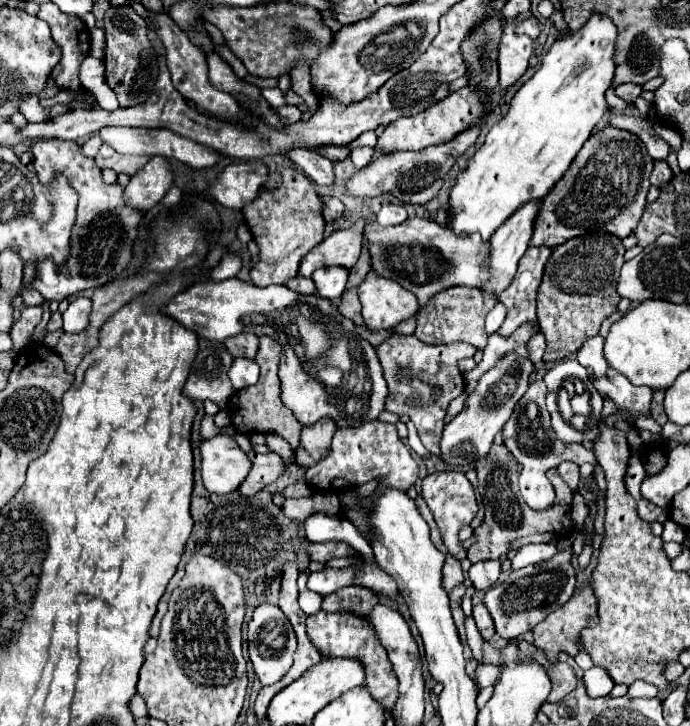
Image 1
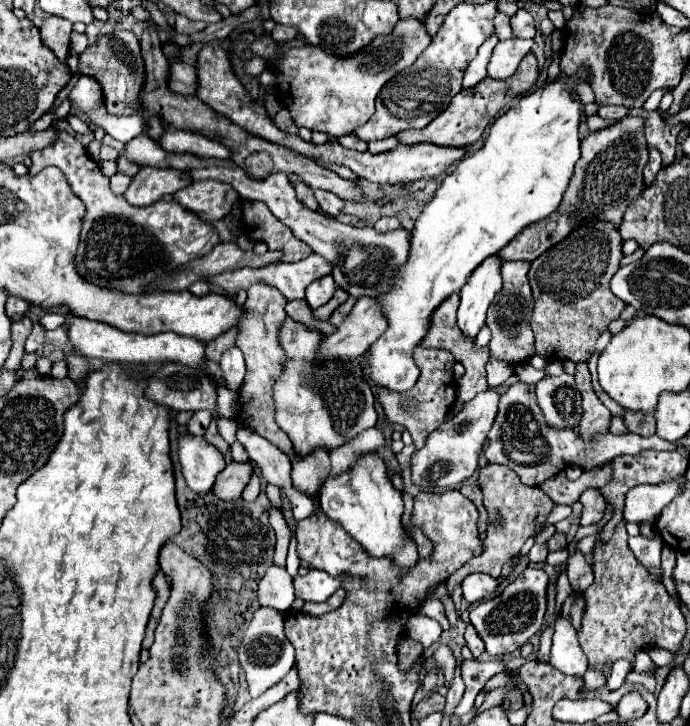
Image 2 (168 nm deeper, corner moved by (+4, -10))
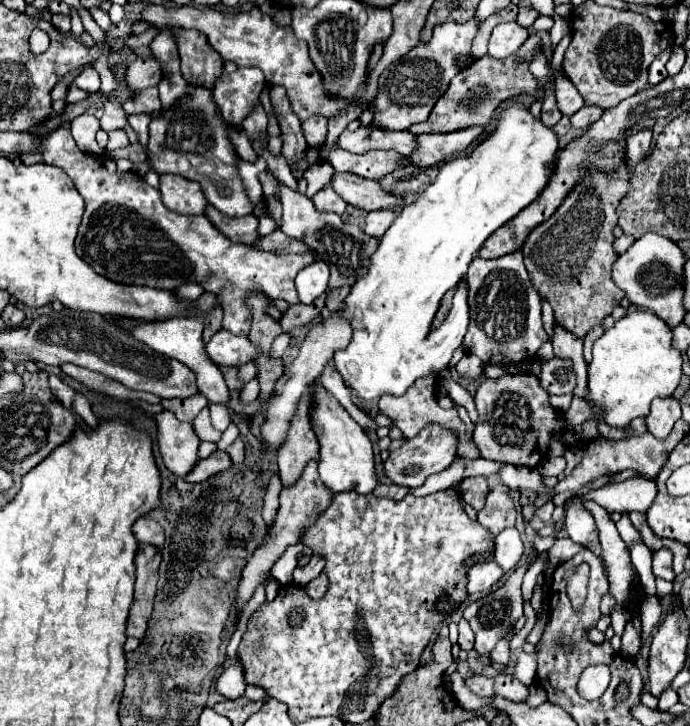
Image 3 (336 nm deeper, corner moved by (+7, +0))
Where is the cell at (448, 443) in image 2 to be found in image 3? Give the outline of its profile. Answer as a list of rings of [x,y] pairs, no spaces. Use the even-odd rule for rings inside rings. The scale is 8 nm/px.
[[[429,424],[415,438],[405,440],[399,450],[389,454],[389,458],[385,462],[385,474],[395,484],[401,484],[401,486],[409,486],[409,488],[423,486],[423,482],[431,474],[437,474],[437,472],[449,468],[457,460],[457,442],[459,442],[457,432],[453,432],[445,426],[439,426],[439,424]]]

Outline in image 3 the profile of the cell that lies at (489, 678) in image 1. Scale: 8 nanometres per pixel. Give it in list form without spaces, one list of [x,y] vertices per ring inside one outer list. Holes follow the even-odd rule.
[[[499,674],[493,678],[493,686],[495,686],[495,694],[499,698],[505,698],[509,702],[525,702],[529,690],[511,674]]]

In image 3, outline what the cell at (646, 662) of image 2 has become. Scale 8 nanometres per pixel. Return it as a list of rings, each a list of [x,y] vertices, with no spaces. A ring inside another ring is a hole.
[[[615,606],[611,612],[611,626],[617,636],[623,636],[627,620],[629,620],[629,612],[625,612],[625,608],[621,608],[621,606]]]

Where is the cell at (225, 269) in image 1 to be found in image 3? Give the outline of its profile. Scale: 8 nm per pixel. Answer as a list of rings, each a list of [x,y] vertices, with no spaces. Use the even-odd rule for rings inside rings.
[[[191,282],[191,284],[179,286],[175,292],[177,292],[177,296],[181,296],[181,298],[187,298],[187,300],[197,300],[197,298],[203,294],[203,288],[201,288],[199,284]]]

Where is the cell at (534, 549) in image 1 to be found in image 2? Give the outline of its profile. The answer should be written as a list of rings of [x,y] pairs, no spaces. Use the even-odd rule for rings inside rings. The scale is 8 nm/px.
[[[534,544],[534,546],[530,548],[530,552],[528,552],[530,562],[544,562],[546,556],[548,556],[548,548],[546,548],[546,544]]]

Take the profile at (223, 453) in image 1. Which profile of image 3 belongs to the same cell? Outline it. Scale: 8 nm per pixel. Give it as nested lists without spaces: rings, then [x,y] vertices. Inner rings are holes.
[[[169,410],[153,416],[159,432],[159,450],[165,460],[165,466],[175,476],[187,476],[199,462],[199,436],[195,434],[193,424],[179,422]]]

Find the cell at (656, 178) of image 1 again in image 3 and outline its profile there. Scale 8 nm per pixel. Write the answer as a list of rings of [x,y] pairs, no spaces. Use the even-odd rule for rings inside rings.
[[[639,130],[627,138],[627,162],[629,166],[637,166],[641,160],[645,160],[651,144],[651,130]]]

